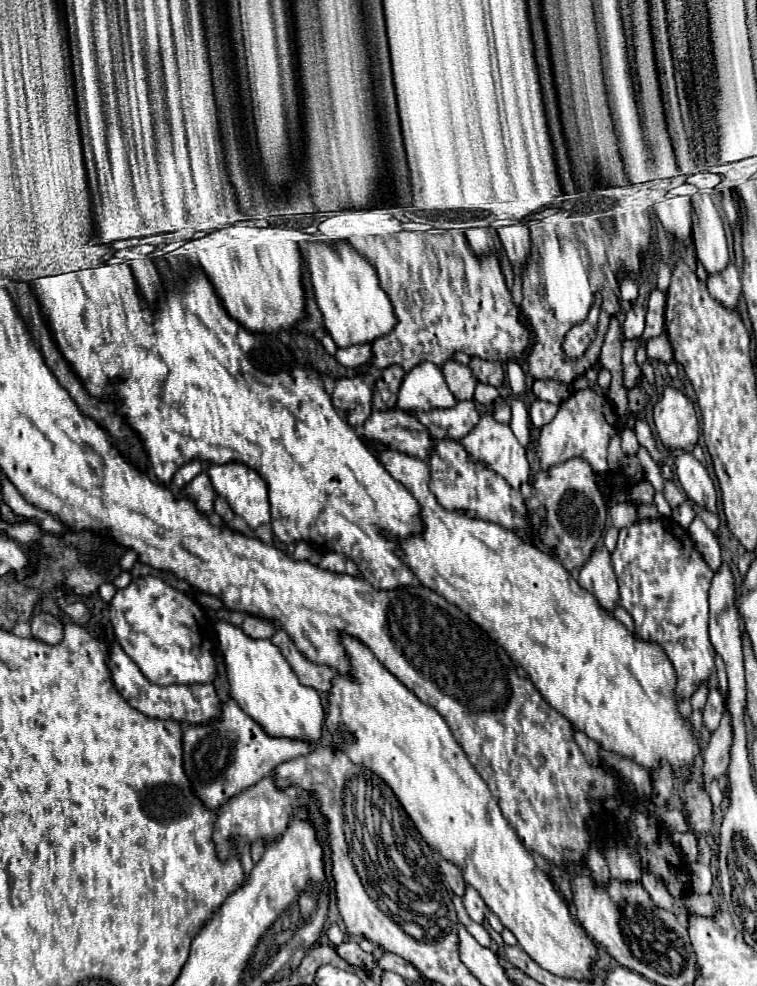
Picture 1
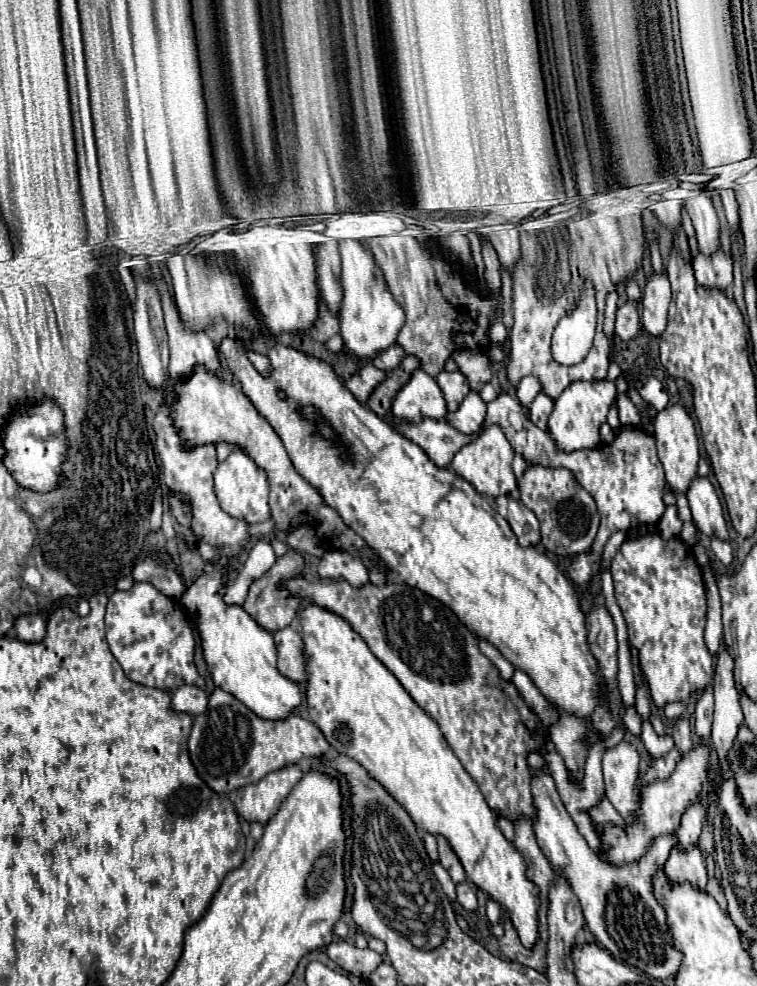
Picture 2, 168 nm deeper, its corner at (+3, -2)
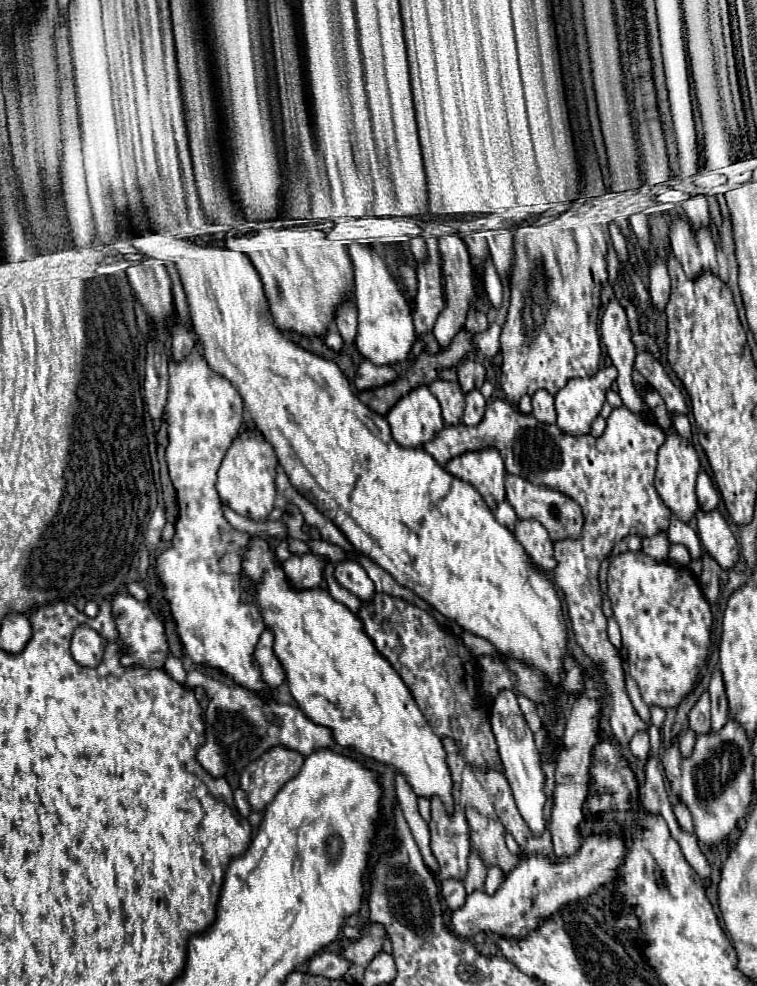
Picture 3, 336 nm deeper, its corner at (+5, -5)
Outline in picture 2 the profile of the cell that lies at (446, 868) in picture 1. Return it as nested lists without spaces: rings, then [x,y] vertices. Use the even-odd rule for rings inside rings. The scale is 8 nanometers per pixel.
[[[438,836],[438,856],[440,856],[440,864],[448,870],[454,884],[466,880],[466,870],[464,870],[462,862],[458,860],[456,852],[452,850],[452,846],[448,844],[448,840],[444,836]]]

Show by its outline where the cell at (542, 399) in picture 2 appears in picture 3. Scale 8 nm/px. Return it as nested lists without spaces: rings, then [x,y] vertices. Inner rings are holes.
[[[536,391],[532,395],[532,415],[540,423],[556,423],[556,411],[554,411],[554,397],[548,391]]]

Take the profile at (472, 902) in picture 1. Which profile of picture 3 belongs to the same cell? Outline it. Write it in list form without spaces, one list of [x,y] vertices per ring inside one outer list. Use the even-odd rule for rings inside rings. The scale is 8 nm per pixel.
[[[454,879],[442,881],[442,895],[452,911],[460,909],[466,903],[466,889],[462,881],[454,881]]]

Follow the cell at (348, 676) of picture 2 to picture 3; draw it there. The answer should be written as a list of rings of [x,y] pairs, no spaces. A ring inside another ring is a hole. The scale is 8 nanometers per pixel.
[[[252,539],[248,553],[244,555],[242,573],[256,581],[256,599],[260,605],[260,613],[264,617],[264,623],[274,631],[274,653],[286,671],[290,693],[300,705],[300,709],[316,725],[328,727],[338,745],[348,747],[350,751],[370,757],[378,763],[394,767],[396,773],[406,779],[406,783],[418,797],[438,797],[446,813],[452,815],[456,809],[456,801],[454,781],[446,763],[446,749],[430,729],[426,717],[418,709],[400,675],[376,651],[370,637],[364,633],[360,619],[346,605],[334,601],[324,589],[292,591],[280,569],[280,563],[274,559],[274,553],[264,539]]]

